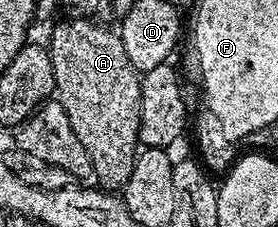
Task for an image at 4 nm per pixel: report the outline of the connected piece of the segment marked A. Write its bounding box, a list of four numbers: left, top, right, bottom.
[47,17,141,189]

